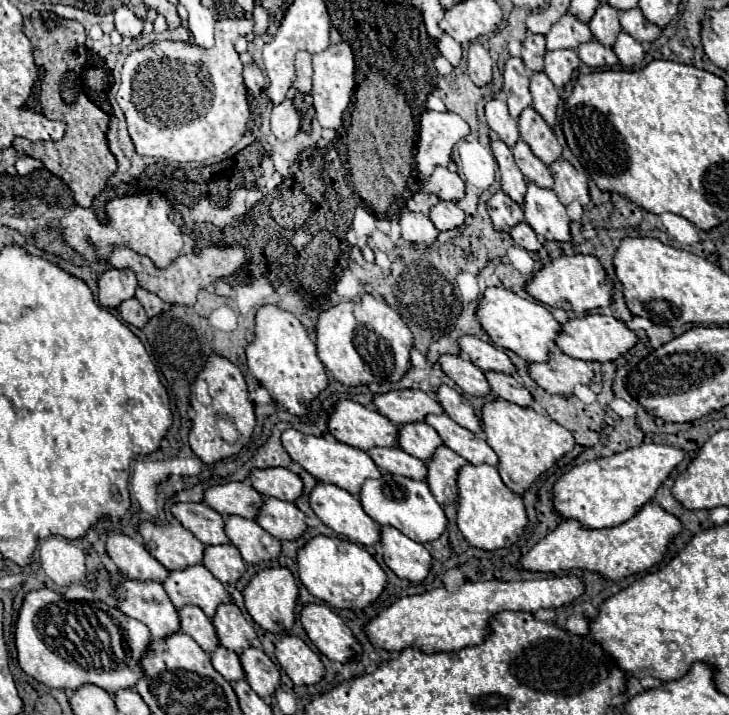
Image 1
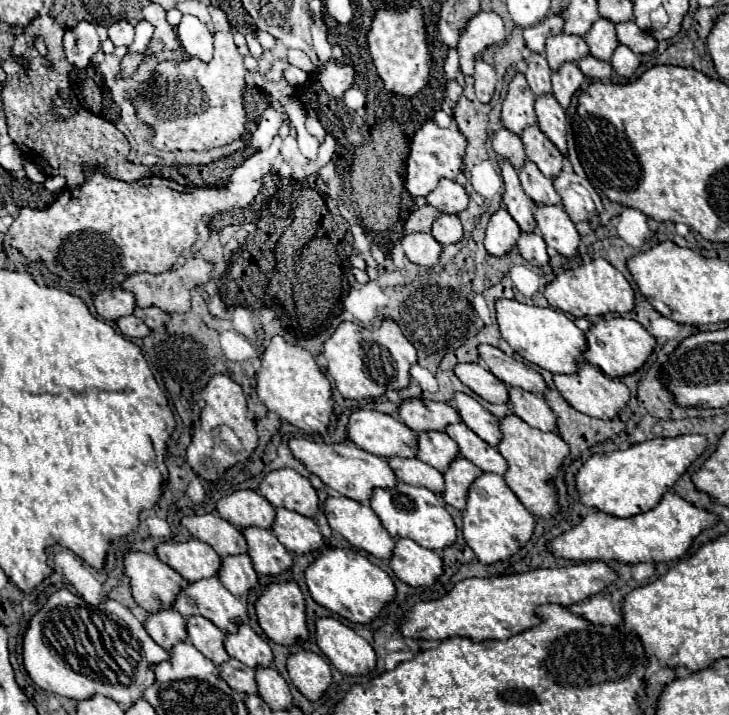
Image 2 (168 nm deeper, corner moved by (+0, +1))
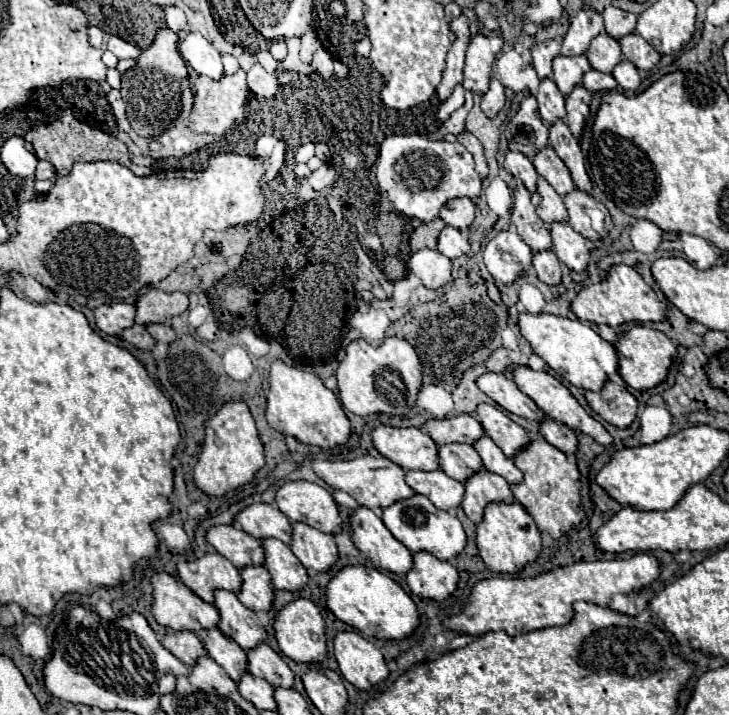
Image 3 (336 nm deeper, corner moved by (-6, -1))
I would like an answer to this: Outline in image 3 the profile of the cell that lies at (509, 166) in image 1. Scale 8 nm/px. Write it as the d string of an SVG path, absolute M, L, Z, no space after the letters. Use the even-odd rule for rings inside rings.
M518 184L514 190L514 206L512 206L512 224L516 226L516 232L522 236L522 240L534 250L550 250L550 232L548 226L538 218L536 208L530 202L530 192L524 184Z

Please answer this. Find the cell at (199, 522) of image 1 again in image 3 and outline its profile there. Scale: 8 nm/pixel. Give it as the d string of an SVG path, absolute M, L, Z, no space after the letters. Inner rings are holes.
M232 524L212 526L206 532L206 542L214 546L224 558L228 558L236 568L264 562L262 542L244 530L234 528Z

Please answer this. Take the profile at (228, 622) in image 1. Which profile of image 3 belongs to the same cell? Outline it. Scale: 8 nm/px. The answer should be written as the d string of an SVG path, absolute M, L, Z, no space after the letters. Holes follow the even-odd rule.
M260 642L256 648L246 652L248 656L248 672L252 676L260 676L268 680L272 686L286 686L294 684L294 674L284 662L284 658L274 652L266 642Z

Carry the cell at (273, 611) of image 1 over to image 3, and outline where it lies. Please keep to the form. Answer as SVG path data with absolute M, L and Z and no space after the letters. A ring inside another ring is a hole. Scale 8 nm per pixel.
M296 598L294 602L286 604L282 610L276 612L274 618L274 632L278 646L284 656L296 662L322 662L326 658L326 636L324 636L324 620L318 608L308 598Z

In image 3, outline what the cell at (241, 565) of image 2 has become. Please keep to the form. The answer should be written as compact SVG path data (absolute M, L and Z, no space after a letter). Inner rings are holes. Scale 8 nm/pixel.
M246 566L240 570L242 586L238 590L238 600L250 610L268 612L274 600L274 588L270 582L270 574L266 574L264 566Z

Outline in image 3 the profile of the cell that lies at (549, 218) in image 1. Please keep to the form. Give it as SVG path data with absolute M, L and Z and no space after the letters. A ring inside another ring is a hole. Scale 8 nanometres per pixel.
M568 222L550 224L550 236L552 236L552 250L562 264L566 264L570 270L576 272L586 270L590 262L590 248L584 236L574 232L574 228Z

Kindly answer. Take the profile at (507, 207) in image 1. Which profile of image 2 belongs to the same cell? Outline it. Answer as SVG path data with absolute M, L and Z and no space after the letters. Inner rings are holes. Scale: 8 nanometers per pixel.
M500 208L498 212L492 214L492 218L488 222L484 248L492 256L504 256L516 248L518 238L520 238L518 224L504 208Z

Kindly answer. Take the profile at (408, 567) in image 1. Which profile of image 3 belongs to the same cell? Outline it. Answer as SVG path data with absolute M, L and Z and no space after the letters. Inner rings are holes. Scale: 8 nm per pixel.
M426 550L414 552L414 566L406 574L412 594L432 600L448 598L458 584L458 572L450 562L442 562Z

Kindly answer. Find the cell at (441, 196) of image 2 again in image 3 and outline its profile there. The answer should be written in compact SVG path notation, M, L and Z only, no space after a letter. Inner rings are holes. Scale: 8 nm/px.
M454 198L454 200L448 200L442 206L440 218L448 226L454 226L458 230L464 230L464 228L468 228L472 224L474 210L476 210L476 204L470 198Z

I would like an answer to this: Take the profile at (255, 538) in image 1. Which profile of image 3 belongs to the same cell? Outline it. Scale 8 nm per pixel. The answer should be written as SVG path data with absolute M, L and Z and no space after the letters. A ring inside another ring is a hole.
M266 538L262 540L262 548L266 554L266 570L272 576L272 584L278 590L298 590L308 582L306 576L306 568L302 566L302 562L298 562L298 558L294 558L292 550L276 540L276 538Z

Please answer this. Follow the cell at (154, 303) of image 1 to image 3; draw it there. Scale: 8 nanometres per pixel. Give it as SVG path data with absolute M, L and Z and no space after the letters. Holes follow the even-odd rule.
M148 324L146 328L148 328L148 332L152 334L152 338L154 338L156 342L166 342L166 344L170 344L170 342L176 338L172 326L168 326L168 324Z

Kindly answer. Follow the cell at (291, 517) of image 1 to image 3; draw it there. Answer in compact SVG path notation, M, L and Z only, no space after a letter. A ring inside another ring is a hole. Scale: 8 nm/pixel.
M302 522L292 524L290 550L306 568L312 568L316 572L328 570L338 560L334 536Z

